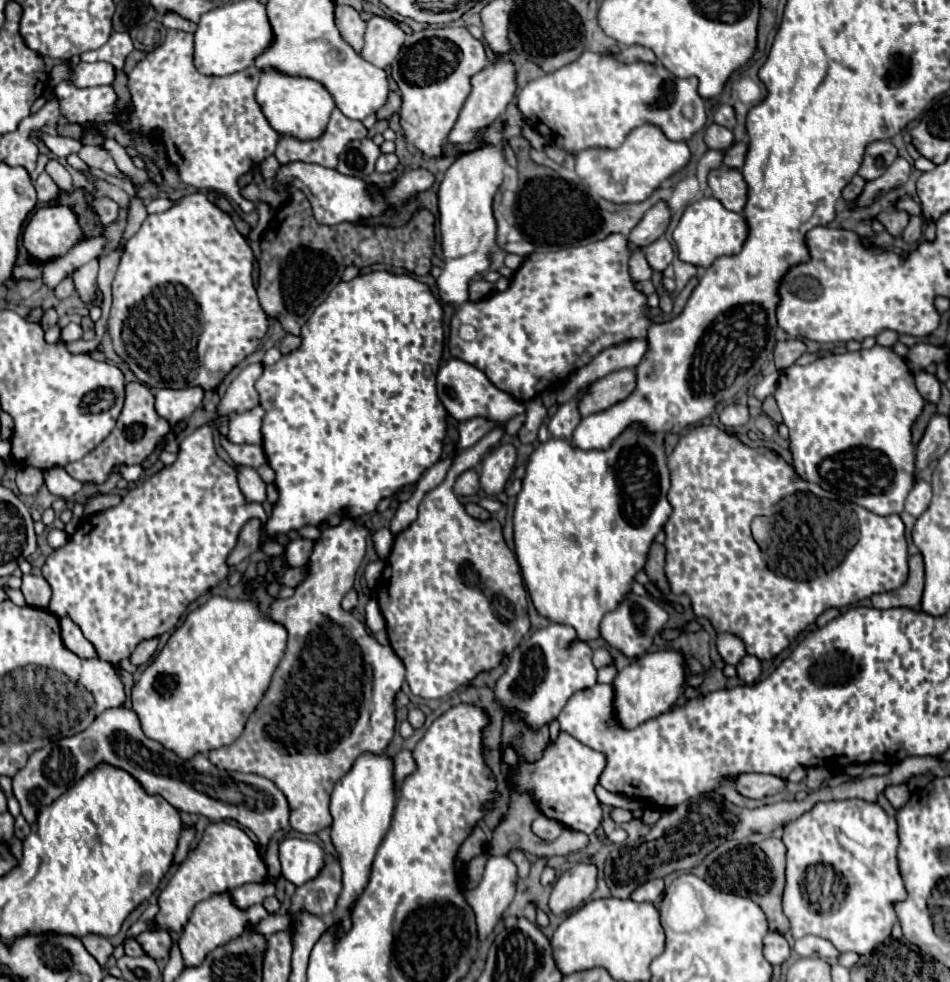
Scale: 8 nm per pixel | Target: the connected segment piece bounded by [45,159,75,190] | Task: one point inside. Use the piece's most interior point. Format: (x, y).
(54, 168)

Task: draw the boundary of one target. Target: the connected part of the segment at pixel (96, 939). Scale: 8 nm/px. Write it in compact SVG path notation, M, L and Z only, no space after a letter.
M87 934L85 938L81 938L83 946L89 950L89 954L93 954L93 958L105 966L109 956L113 954L113 946L111 942L105 938L105 936L99 936L99 934Z

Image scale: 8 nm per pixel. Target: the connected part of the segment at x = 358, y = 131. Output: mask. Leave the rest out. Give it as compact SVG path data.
M333 110L325 132L317 140L299 140L293 136L281 136L275 158L281 166L289 162L313 162L325 168L335 168L341 150L355 138L365 138L367 128L361 122L349 120L341 110Z

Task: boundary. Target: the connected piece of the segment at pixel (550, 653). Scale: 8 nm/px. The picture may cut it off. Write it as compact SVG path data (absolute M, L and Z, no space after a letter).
M551 622L547 628L527 636L517 650L513 650L507 672L497 680L495 696L509 710L519 710L527 726L539 728L557 718L565 702L577 690L595 686L597 670L591 656L593 650L587 642L577 640L577 632L571 626Z

